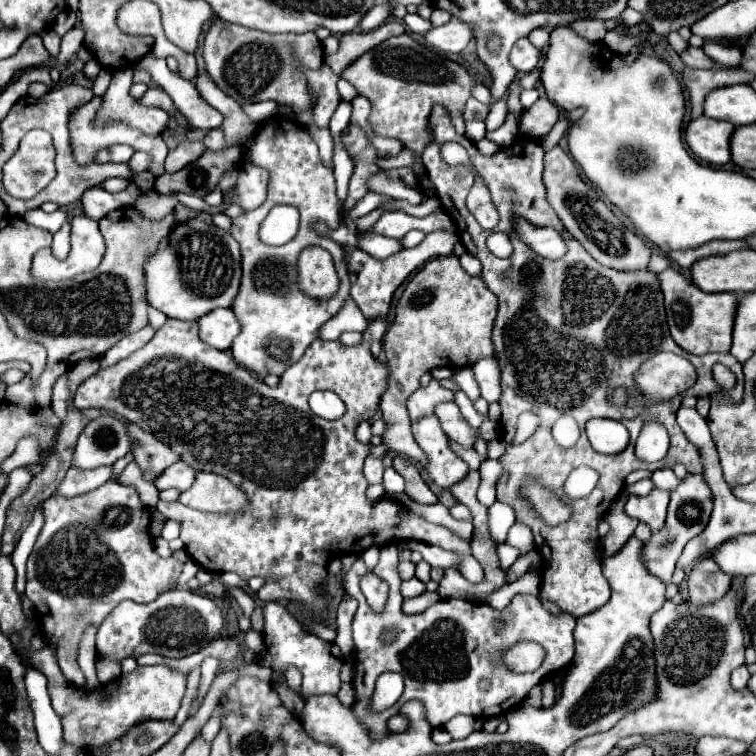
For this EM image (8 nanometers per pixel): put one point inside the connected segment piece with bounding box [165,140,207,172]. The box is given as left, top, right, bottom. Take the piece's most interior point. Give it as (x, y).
(186, 152)

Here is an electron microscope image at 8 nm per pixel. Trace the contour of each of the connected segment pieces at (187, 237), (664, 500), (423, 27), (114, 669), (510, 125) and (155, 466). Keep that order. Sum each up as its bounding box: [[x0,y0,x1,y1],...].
[[145,220,241,320],[625,488,669,532],[403,14,433,34],[97,658,121,684],[485,114,517,144],[129,424,179,482]]

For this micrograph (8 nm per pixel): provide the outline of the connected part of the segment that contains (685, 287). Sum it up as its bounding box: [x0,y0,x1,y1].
[659,268,739,356]

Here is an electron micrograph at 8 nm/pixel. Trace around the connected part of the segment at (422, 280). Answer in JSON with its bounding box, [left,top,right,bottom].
[381,256,497,466]

